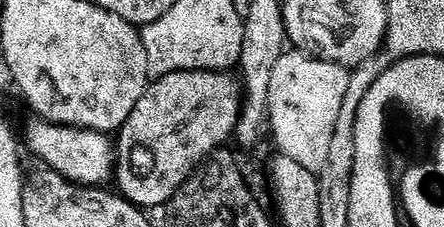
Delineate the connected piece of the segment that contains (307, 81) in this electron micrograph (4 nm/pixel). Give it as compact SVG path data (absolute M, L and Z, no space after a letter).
M297 49L287 50L280 61L276 61L276 69L272 69L272 85L268 85L268 131L274 134L277 150L304 165L304 169L315 173L322 171L328 161L332 133L336 133L340 105L344 105L344 93L348 93L349 84L350 71L339 63L315 59Z

